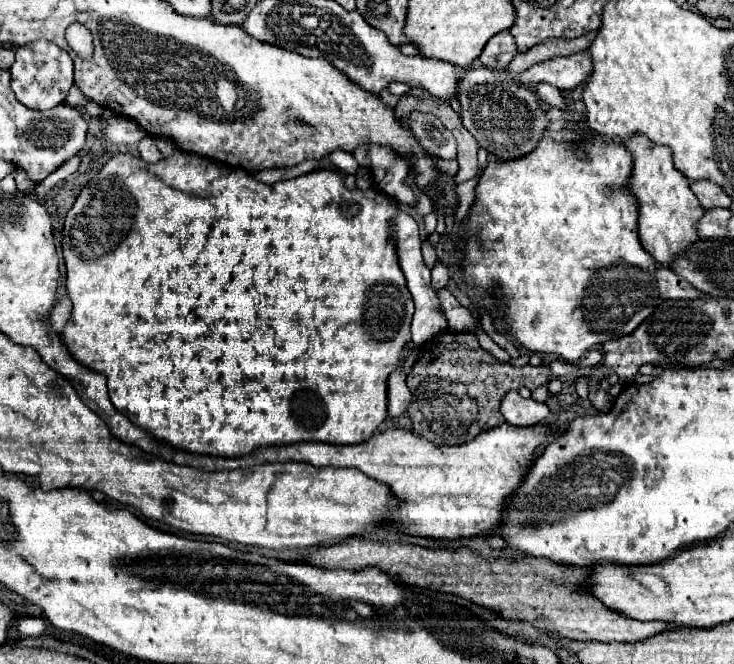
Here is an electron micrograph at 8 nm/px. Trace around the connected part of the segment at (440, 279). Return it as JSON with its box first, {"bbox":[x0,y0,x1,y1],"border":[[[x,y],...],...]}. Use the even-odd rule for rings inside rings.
{"bbox":[431,260,449,290],"border":[[[437,260],[435,266],[431,268],[431,278],[433,278],[433,288],[439,290],[439,288],[445,288],[447,282],[449,282],[449,274],[447,274],[447,268]]]}

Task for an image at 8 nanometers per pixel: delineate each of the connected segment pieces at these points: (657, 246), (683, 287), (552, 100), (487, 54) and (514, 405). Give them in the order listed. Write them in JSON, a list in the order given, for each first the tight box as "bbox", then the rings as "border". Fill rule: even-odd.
[{"bbox":[619,132,703,262],"border":[[[639,132],[633,134],[631,138],[619,140],[619,144],[623,144],[633,156],[633,170],[625,188],[637,202],[639,240],[657,262],[669,262],[675,254],[679,254],[699,238],[695,232],[695,220],[699,220],[703,208],[695,194],[691,192],[687,176],[683,176],[675,168],[671,160],[671,150],[667,146],[655,144],[647,140],[645,134],[641,136]]]},{"bbox":[657,264,707,300],"border":[[[657,264],[657,284],[659,284],[659,296],[671,298],[671,300],[695,300],[695,298],[707,298],[707,294],[693,288],[687,280],[675,276],[667,264]]]},{"bbox":[535,84,567,111],"border":[[[537,84],[535,94],[539,96],[541,102],[551,104],[551,106],[557,106],[563,111],[567,110],[566,100],[561,96],[561,92],[555,86],[551,86],[551,84]]]},{"bbox":[479,30,517,70],"border":[[[505,30],[505,32],[499,32],[497,36],[493,36],[487,44],[485,44],[485,50],[483,54],[479,56],[481,64],[485,68],[491,68],[491,70],[505,70],[507,64],[513,60],[517,52],[517,46],[515,46],[515,40],[513,36]]]},{"bbox":[500,390,549,426],"border":[[[510,390],[501,400],[500,410],[505,420],[513,426],[535,426],[549,416],[549,404],[523,398],[518,390]]]}]

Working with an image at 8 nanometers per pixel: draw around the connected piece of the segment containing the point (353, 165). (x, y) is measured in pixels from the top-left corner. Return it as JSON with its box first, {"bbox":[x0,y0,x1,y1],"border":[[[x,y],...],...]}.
{"bbox":[327,150,359,174],"border":[[[347,150],[331,152],[331,154],[327,154],[327,160],[329,160],[333,166],[337,166],[341,172],[345,172],[345,174],[355,174],[357,168],[359,168],[357,160],[355,160],[353,154],[349,154]]]}

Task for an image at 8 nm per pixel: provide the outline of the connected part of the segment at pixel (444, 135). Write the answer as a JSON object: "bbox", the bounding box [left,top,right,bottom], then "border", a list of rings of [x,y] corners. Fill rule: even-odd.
{"bbox":[407,112,455,158],"border":[[[411,112],[407,120],[407,128],[411,134],[423,144],[425,152],[435,156],[435,158],[455,158],[455,138],[445,126],[433,126],[431,114],[423,112]]]}

